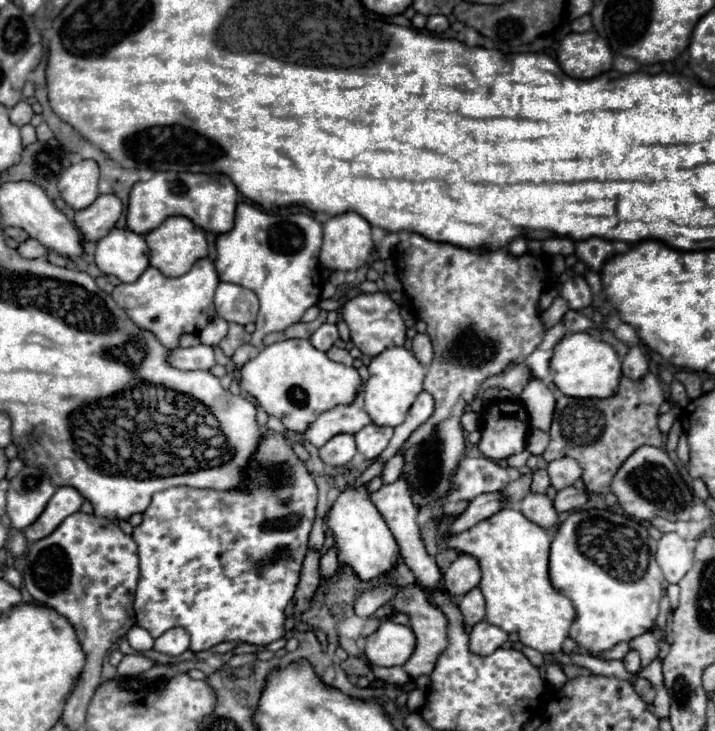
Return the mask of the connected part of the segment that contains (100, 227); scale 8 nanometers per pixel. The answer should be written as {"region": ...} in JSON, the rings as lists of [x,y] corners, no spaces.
{"region":[[[102,194],[84,210],[78,210],[74,216],[74,224],[82,232],[84,240],[98,242],[104,238],[122,216],[122,202],[114,194]]]}

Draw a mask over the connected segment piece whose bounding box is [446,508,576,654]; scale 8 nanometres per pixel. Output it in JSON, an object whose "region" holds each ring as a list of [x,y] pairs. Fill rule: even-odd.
{"region":[[[502,508],[494,516],[478,522],[468,530],[468,534],[448,534],[446,536],[448,548],[458,550],[462,554],[468,554],[478,560],[480,570],[482,570],[482,580],[480,580],[480,590],[484,592],[486,598],[486,622],[502,628],[504,632],[518,634],[518,640],[524,646],[536,648],[538,652],[560,652],[562,642],[568,636],[568,628],[576,616],[572,602],[562,596],[560,592],[554,590],[548,574],[548,562],[550,562],[550,536],[546,534],[544,528],[538,524],[532,524],[522,512],[514,508]]]}

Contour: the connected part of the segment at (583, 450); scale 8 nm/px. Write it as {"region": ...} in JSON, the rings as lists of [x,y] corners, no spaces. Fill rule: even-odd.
{"region":[[[648,374],[640,382],[630,378],[620,380],[620,388],[612,398],[606,400],[580,400],[562,396],[556,404],[550,446],[544,452],[548,462],[560,456],[574,458],[584,470],[584,484],[588,492],[608,494],[610,480],[622,462],[640,446],[664,446],[664,436],[658,430],[660,404],[666,400],[664,390],[654,374]]]}

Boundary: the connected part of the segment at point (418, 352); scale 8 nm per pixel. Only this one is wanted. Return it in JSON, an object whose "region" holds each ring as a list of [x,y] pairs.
{"region":[[[416,334],[416,338],[412,340],[412,352],[414,352],[414,356],[422,364],[430,364],[432,362],[432,344],[430,344],[430,338],[426,334]]]}

